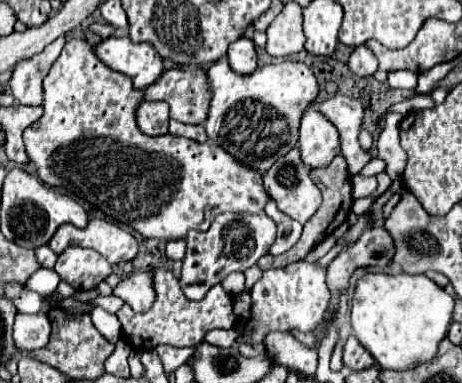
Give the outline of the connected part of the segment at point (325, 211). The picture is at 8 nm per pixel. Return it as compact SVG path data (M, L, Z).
M338 155L338 157L334 159L334 163L330 163L330 167L324 167L324 169L312 169L310 177L314 179L314 183L320 187L320 191L322 191L322 195L324 195L324 203L322 203L322 207L316 211L314 219L310 219L310 221L304 225L302 237L298 239L298 243L296 243L290 251L282 253L282 255L278 255L278 257L264 255L264 257L258 261L258 265L260 265L262 269L278 269L278 267L286 267L286 265L290 265L290 263L302 261L302 259L304 259L304 257L306 257L318 243L322 243L322 241L324 241L336 227L340 227L340 225L346 221L346 217L348 217L350 209L352 209L352 179L350 179L348 165L346 165L344 157Z

